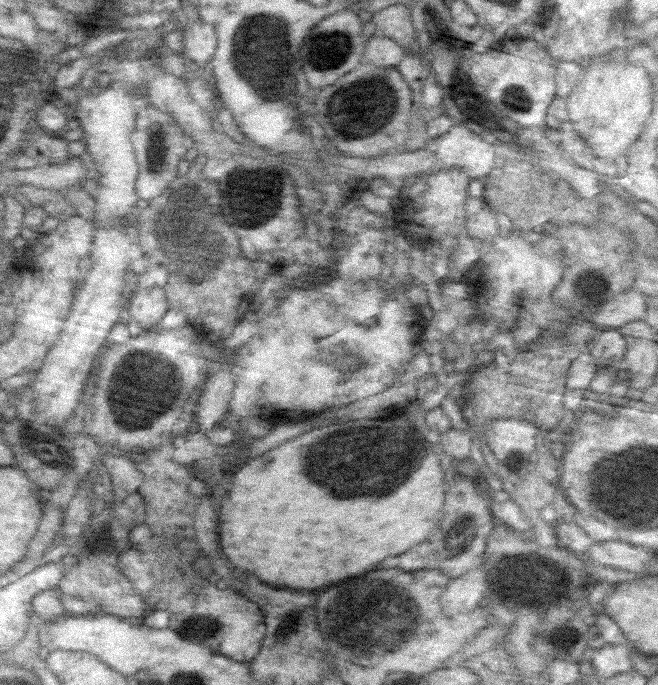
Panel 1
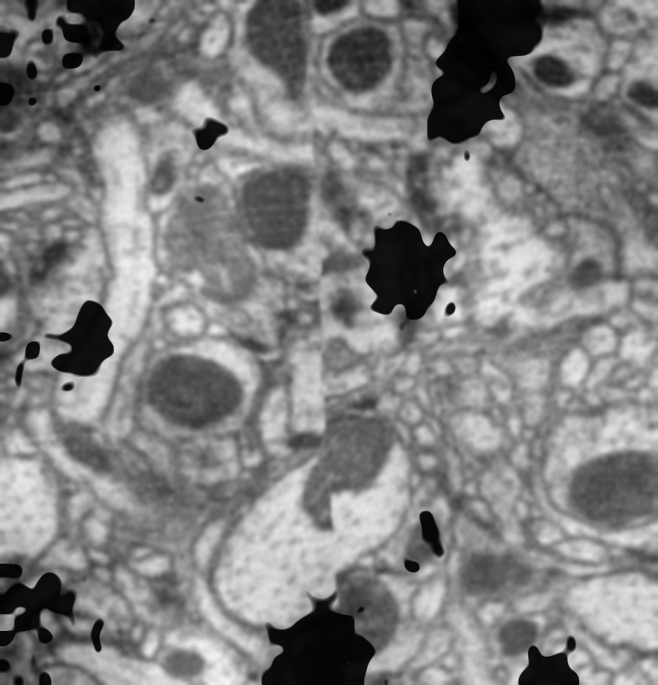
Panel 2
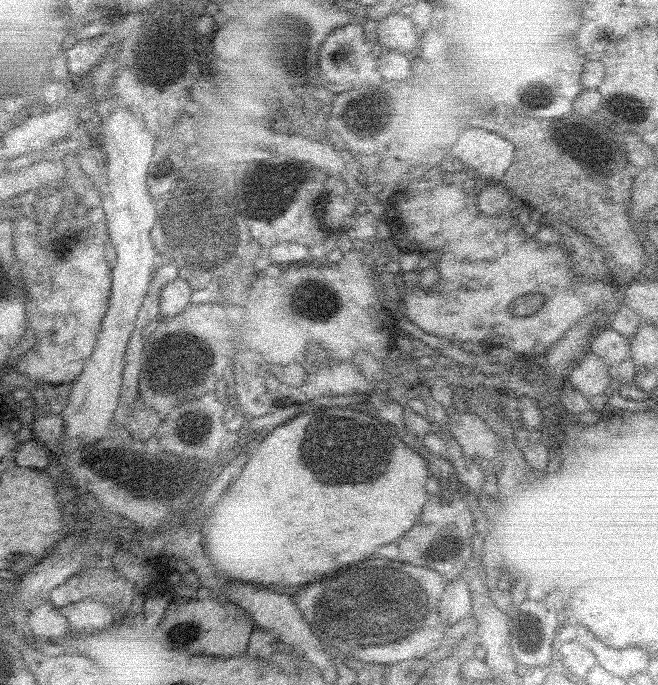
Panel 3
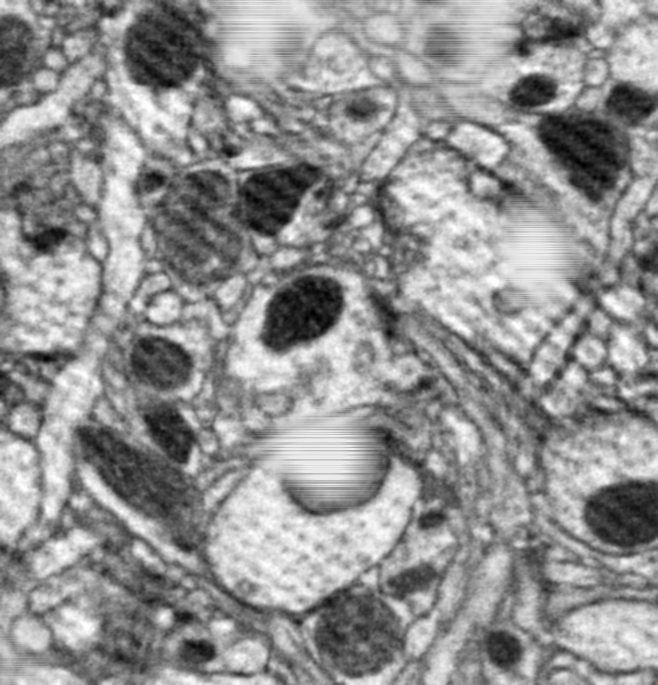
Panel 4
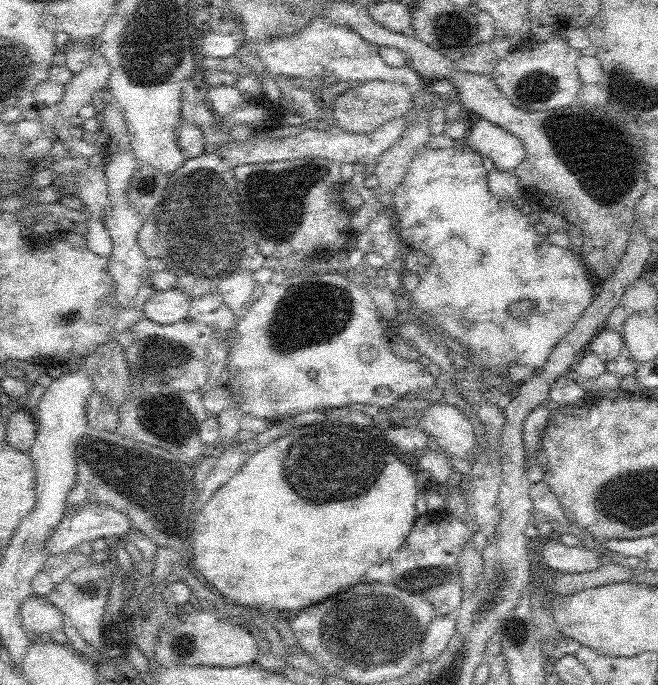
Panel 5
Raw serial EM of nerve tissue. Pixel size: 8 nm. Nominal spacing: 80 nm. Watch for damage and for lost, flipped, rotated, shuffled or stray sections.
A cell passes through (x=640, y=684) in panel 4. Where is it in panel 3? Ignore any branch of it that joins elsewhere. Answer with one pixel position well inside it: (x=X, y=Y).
(x=630, y=661)

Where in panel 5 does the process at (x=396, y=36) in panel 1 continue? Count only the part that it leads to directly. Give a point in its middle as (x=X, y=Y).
(x=397, y=16)

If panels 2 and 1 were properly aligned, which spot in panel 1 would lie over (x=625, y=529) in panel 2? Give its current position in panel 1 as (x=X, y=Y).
(x=650, y=529)

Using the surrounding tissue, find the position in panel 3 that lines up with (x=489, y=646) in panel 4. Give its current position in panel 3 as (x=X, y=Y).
(x=511, y=618)

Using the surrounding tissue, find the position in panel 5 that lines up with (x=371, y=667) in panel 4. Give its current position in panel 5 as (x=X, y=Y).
(x=390, y=661)

